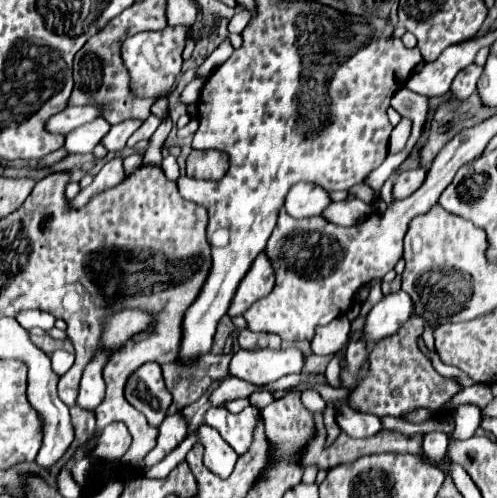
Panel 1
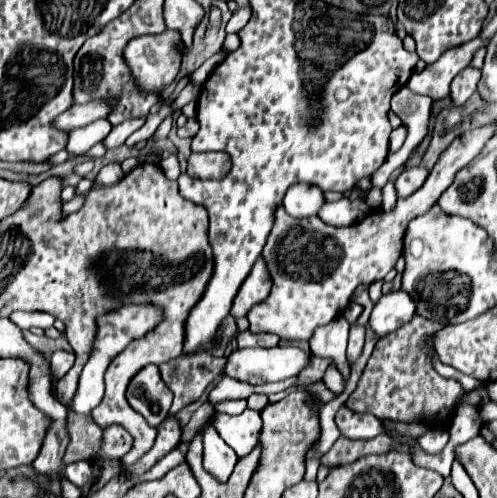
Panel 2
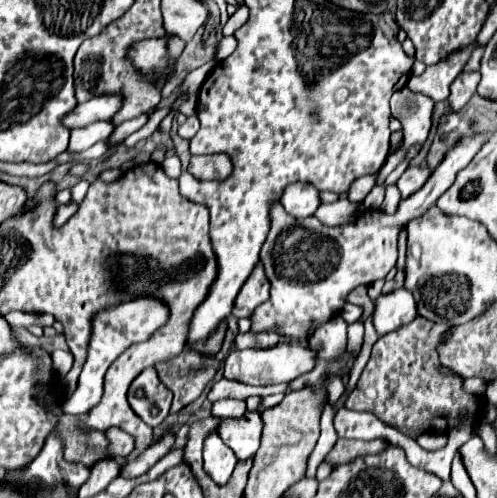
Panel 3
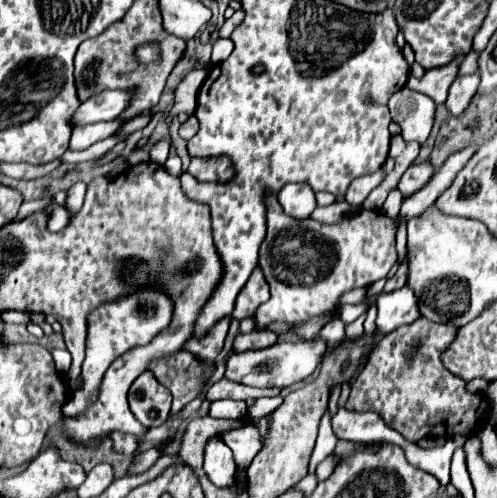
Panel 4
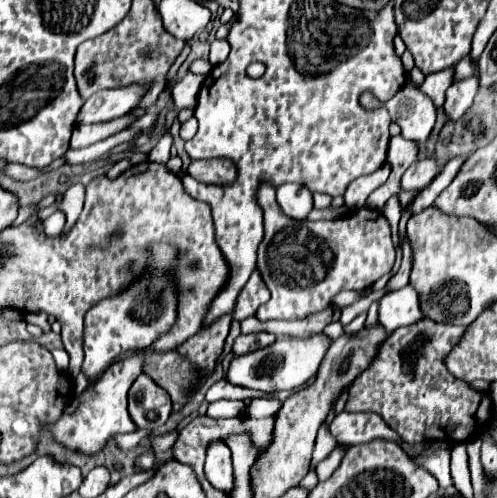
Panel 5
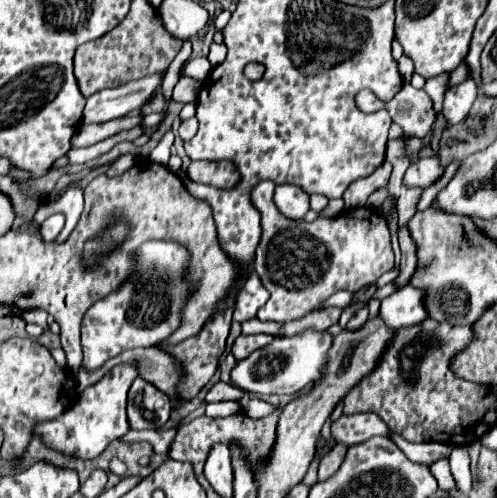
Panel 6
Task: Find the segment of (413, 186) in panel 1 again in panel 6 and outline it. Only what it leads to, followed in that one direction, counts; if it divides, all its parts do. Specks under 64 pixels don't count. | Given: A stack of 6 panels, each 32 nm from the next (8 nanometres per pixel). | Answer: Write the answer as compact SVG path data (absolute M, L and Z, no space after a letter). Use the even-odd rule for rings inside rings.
M436 156L420 158L416 164L412 164L412 166L406 170L406 174L404 174L404 184L406 184L406 186L428 188L428 186L432 186L436 180L440 180L440 174L444 174L444 166L440 164L440 160L436 160Z

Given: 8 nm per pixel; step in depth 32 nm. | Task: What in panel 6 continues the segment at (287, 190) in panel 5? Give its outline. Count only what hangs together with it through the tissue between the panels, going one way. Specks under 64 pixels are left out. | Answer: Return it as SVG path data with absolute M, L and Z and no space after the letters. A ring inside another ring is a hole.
M292 184L276 186L274 204L286 218L292 218L292 220L300 220L310 210L308 194Z

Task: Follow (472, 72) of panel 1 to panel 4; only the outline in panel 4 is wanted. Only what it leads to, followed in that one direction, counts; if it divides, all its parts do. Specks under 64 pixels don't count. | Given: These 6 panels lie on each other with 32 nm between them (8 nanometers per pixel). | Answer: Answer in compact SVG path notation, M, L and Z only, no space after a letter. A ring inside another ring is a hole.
M472 74L472 76L462 76L456 78L448 90L448 98L446 98L446 108L452 116L460 116L468 104L472 102L476 90L480 84L480 76Z

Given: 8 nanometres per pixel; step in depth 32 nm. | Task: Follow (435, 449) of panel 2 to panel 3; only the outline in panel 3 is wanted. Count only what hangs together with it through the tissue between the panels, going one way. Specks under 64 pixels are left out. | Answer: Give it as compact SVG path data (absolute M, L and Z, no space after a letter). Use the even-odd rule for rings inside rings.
M426 432L417 438L417 443L425 450L432 451L442 448L448 440L447 434L436 434L435 432Z

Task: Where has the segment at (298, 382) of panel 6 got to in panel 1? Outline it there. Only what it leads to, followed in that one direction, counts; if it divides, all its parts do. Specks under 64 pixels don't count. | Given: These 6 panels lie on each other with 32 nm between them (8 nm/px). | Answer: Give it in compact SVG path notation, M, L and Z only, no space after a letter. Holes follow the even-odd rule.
M290 346L278 350L238 350L232 354L228 372L250 384L270 384L282 376L298 374L304 366L304 354Z

